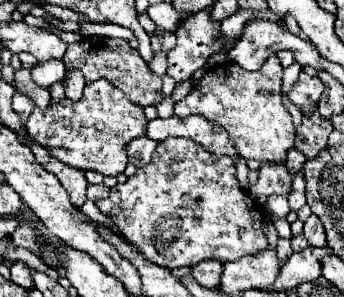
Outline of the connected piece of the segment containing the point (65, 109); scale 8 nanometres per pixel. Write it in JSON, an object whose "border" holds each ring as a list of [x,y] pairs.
{"border":[[[98,79],[86,83],[80,101],[64,97],[62,101],[52,99],[46,109],[36,107],[26,121],[26,131],[30,139],[46,147],[58,161],[82,171],[98,171],[116,177],[124,173],[128,163],[126,143],[146,135],[146,125],[148,121],[142,107],[130,103],[130,99],[126,99],[126,95],[106,79]]]}

